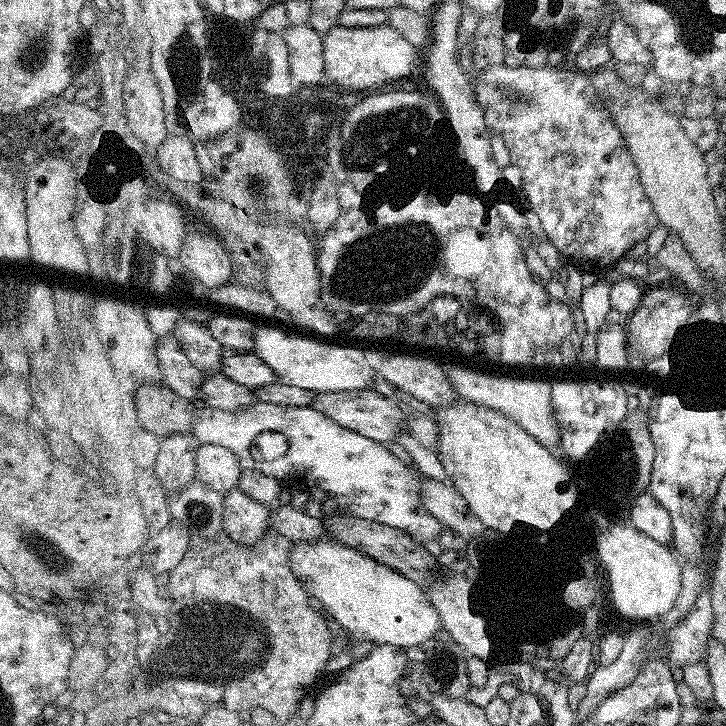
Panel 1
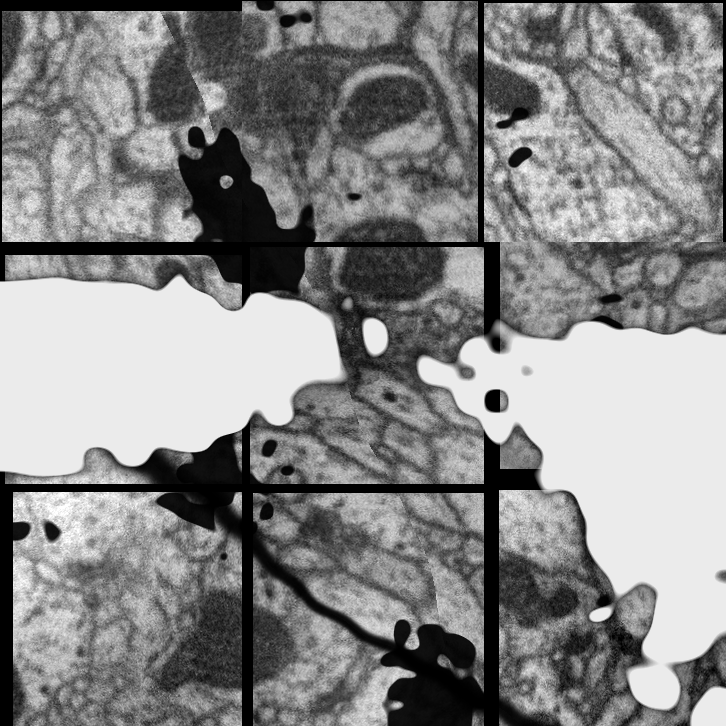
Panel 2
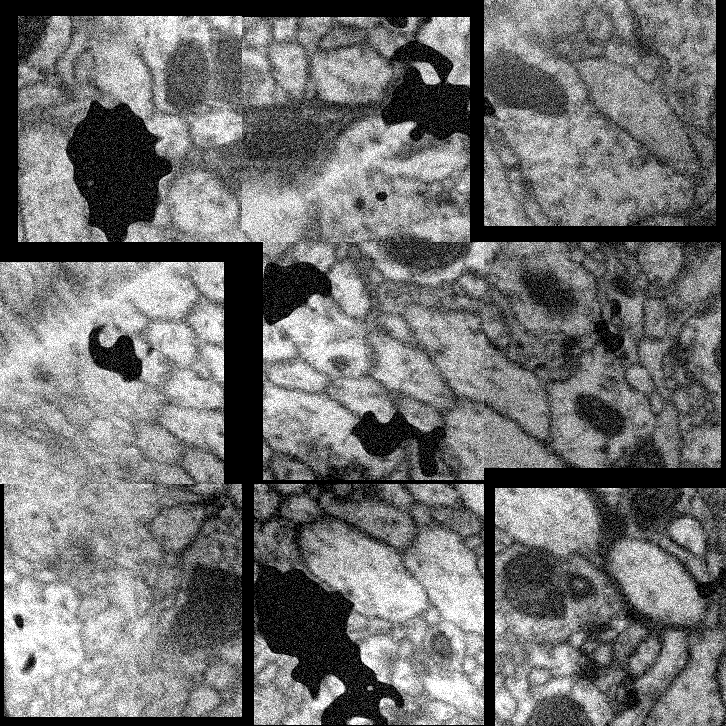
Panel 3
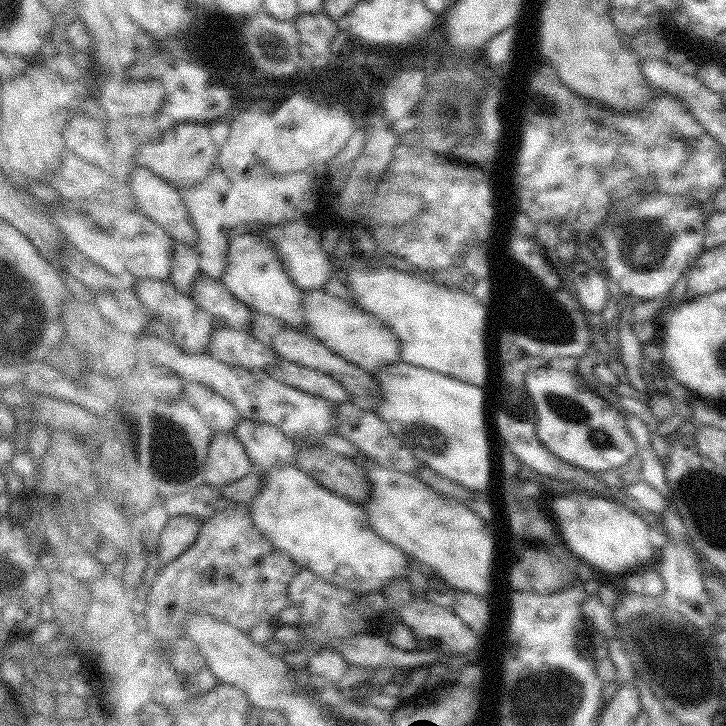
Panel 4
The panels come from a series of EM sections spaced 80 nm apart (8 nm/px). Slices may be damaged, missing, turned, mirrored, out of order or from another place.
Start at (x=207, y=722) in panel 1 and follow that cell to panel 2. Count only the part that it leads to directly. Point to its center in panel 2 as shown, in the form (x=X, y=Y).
(x=235, y=722)

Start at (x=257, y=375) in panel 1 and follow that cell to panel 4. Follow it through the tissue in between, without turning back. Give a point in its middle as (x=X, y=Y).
(x=212, y=295)

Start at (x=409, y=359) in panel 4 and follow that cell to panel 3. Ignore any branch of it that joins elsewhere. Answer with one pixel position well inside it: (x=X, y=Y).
(x=478, y=367)

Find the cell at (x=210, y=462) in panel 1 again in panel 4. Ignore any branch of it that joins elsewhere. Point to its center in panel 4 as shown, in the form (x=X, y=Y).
(x=222, y=416)

